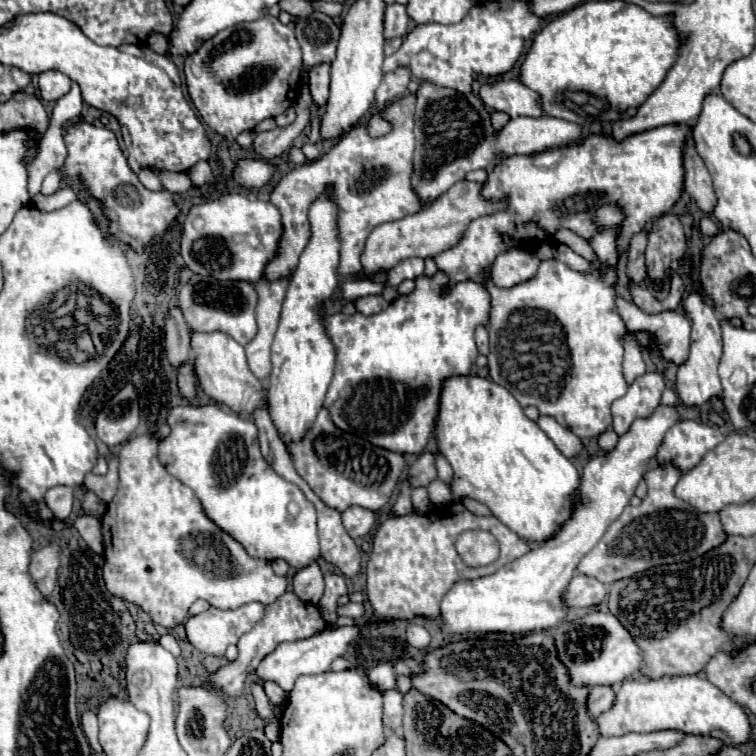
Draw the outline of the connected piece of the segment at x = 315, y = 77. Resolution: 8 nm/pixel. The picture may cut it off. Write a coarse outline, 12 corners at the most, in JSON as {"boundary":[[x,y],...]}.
{"boundary":[[330,64],[310,70],[314,104],[326,104],[330,86]]}

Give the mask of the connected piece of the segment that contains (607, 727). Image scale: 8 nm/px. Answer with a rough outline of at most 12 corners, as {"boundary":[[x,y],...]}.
{"boundary":[[700,674],[626,680],[602,736],[678,730],[752,738],[744,708]]}

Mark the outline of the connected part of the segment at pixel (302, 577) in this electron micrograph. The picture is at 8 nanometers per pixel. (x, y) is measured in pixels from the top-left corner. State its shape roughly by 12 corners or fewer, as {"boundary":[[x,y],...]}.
{"boundary":[[316,562],[292,580],[294,592],[318,604],[324,592],[322,570]]}

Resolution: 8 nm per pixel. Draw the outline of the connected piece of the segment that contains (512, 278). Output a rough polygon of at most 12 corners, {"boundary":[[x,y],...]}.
{"boundary":[[524,248],[492,264],[492,282],[512,288],[536,276],[540,258]]}

